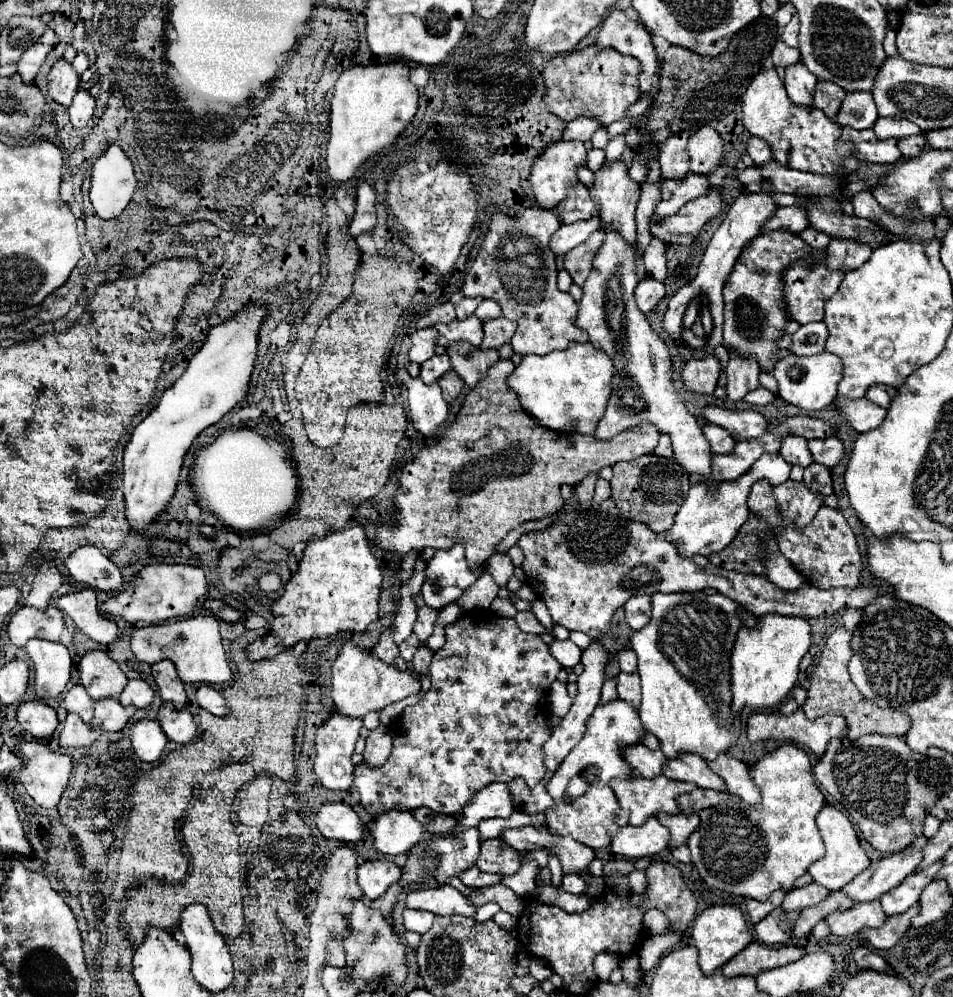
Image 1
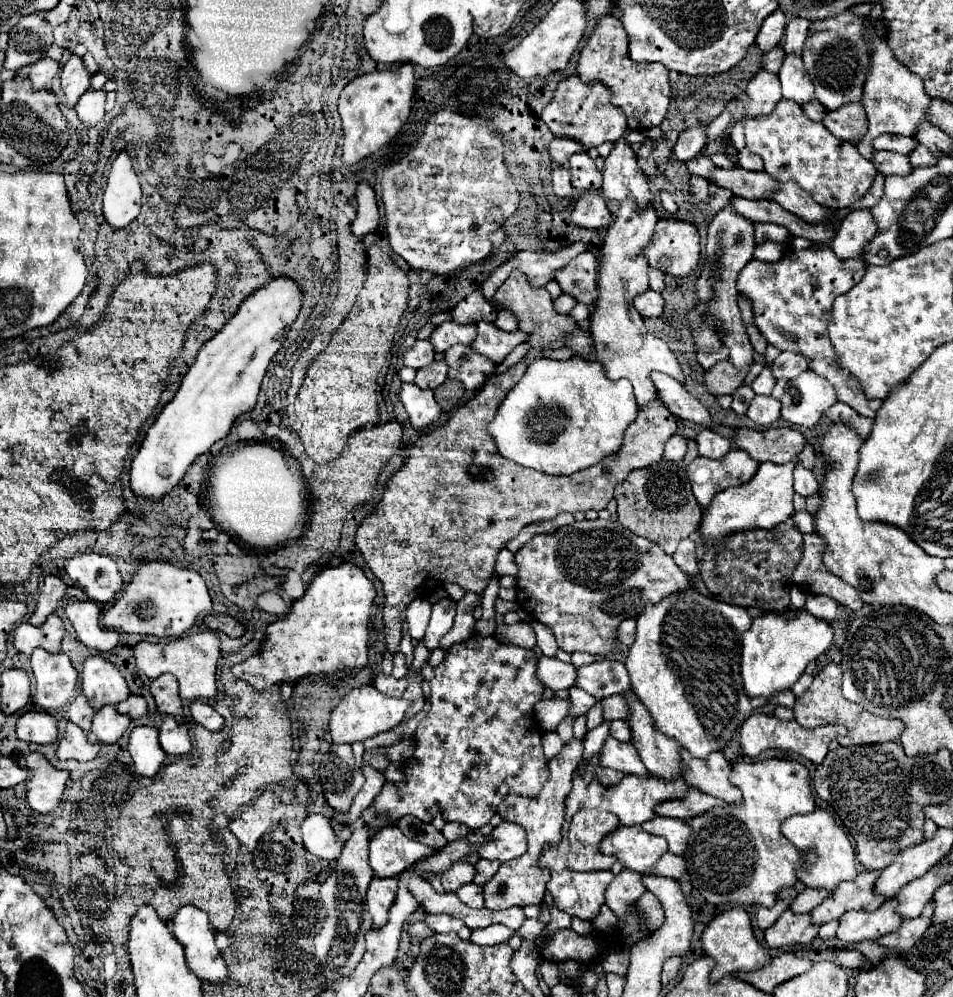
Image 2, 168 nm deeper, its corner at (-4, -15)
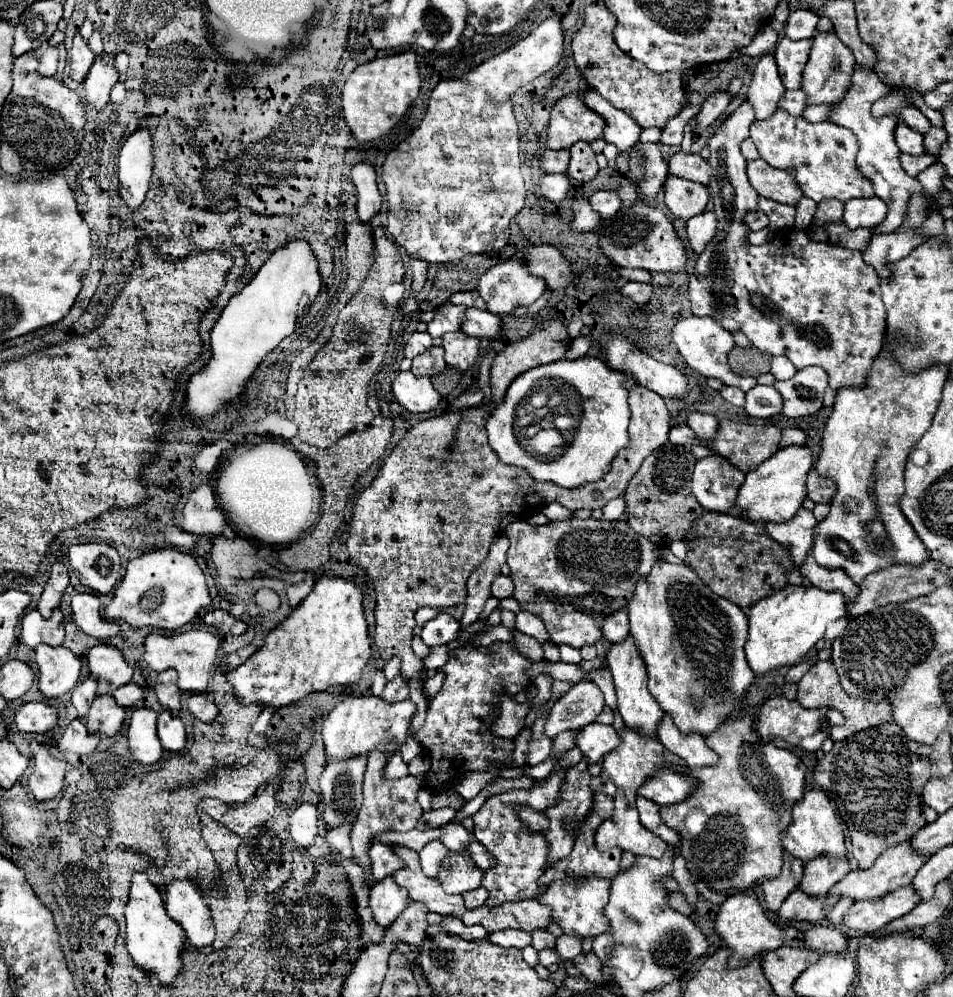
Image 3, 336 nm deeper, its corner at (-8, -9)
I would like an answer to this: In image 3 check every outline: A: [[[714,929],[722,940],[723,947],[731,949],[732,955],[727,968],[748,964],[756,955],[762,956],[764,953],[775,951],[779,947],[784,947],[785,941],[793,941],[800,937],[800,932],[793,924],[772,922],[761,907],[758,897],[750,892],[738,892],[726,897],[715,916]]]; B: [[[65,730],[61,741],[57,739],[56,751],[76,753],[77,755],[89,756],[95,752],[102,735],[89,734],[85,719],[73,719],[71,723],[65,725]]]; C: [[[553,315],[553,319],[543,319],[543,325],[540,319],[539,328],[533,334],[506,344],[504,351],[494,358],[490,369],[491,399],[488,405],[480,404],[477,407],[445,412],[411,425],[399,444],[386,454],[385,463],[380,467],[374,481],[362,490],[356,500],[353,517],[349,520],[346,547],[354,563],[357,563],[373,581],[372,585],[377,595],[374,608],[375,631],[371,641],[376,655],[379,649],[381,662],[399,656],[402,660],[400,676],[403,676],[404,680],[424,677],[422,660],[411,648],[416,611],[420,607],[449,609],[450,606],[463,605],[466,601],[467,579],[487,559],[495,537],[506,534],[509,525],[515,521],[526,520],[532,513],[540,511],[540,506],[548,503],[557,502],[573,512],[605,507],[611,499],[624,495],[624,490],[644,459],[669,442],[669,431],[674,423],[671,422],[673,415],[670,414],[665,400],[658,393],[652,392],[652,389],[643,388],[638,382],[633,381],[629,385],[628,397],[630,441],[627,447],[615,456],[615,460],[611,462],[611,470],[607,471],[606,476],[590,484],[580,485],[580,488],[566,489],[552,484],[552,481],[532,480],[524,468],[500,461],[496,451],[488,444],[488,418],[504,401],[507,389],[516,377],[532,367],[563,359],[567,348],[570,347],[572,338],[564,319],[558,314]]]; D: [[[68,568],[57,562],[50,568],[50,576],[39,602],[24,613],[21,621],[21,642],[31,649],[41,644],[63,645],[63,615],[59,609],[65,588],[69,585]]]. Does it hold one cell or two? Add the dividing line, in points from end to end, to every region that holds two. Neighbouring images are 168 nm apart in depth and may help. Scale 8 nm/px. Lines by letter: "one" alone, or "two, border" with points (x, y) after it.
A: one
B: one
C: one
D: two, border (35, 607), (44, 617), (49, 616), (58, 608)

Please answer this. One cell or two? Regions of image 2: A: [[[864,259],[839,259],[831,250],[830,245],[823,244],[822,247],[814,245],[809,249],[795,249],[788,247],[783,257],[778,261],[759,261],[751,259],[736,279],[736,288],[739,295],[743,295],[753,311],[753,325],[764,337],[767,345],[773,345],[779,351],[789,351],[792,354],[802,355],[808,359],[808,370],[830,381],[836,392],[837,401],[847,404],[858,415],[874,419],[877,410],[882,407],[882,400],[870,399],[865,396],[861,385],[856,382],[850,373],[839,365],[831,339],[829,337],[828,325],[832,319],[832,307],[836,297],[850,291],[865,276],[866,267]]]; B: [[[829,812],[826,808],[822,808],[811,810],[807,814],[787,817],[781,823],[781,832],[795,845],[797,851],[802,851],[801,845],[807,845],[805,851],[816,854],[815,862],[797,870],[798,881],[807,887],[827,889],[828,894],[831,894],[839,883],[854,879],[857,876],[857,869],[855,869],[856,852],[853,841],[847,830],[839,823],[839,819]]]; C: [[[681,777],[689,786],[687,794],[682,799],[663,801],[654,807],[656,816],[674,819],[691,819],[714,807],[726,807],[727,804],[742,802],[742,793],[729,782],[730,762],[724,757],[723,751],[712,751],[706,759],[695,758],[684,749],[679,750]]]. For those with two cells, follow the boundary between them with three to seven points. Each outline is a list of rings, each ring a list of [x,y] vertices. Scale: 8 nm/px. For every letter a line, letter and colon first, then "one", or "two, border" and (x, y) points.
A: one
B: one
C: two, border (690, 788), (696, 787), (703, 792), (722, 798), (727, 803)

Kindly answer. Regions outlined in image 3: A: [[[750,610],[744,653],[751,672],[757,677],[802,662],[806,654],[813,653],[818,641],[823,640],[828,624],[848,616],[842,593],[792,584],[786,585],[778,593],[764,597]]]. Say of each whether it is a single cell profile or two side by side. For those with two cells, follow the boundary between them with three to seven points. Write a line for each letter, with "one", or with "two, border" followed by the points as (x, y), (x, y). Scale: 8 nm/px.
A: one

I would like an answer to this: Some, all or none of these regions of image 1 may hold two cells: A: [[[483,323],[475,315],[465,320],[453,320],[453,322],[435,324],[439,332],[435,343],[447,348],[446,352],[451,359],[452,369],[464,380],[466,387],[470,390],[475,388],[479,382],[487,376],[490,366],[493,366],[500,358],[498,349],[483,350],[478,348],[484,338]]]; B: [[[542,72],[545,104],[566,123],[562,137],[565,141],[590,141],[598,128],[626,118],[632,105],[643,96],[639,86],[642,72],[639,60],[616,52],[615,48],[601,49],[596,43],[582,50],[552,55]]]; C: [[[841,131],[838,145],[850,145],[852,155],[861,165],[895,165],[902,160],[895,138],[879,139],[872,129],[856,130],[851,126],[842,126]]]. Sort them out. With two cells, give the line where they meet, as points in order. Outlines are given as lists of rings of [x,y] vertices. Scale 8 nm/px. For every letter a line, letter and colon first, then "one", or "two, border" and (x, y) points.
A: two, border (446, 347), (454, 342), (468, 342), (472, 346), (477, 347)
B: two, border (565, 122), (573, 120), (580, 115), (587, 115), (597, 119), (604, 126)
C: one

